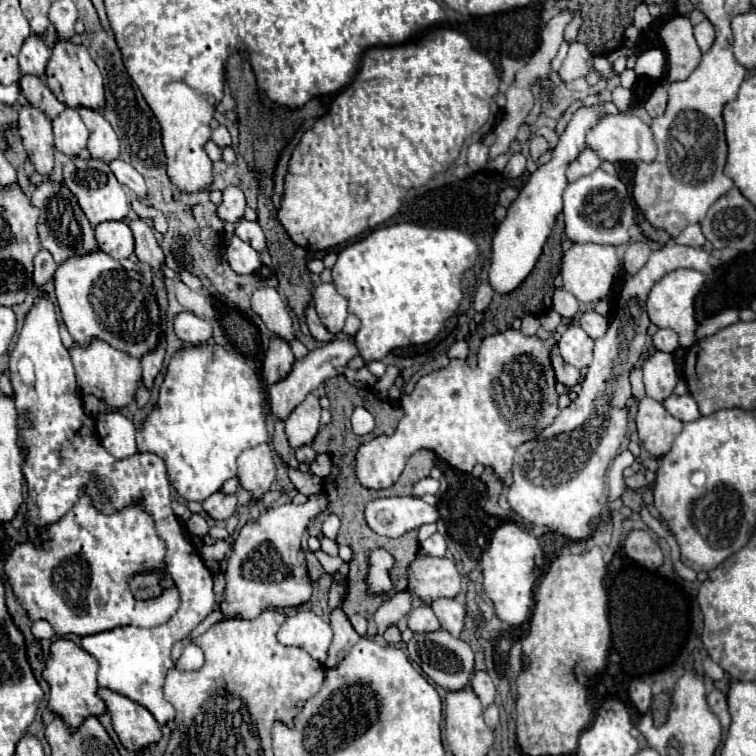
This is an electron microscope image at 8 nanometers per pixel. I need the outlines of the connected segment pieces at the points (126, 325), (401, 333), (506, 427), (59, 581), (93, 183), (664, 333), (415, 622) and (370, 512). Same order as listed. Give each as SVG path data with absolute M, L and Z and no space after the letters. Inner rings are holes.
M102 250L64 260L56 270L56 298L62 320L80 346L92 338L108 340L114 348L142 358L160 340L160 310L152 292L152 282L136 270L124 268Z
M394 224L376 228L360 242L350 244L338 254L332 266L336 290L348 300L348 312L356 314L362 322L354 344L366 362L382 360L392 348L426 344L442 330L444 323L458 308L462 300L462 274L474 266L478 258L478 244L468 232L458 228L424 228L416 224Z
M508 328L504 332L486 336L478 350L478 366L470 368L462 360L450 360L450 364L438 372L430 372L416 382L412 394L402 396L404 418L400 420L392 436L378 436L368 444L362 444L356 454L356 476L366 488L390 488L404 470L406 460L420 448L434 450L450 466L472 472L476 464L490 467L504 486L512 484L512 458L520 444L536 438L558 416L556 376L550 362L548 342L538 336L524 336L520 330Z
M80 496L78 504L56 524L44 528L40 532L44 536L44 544L34 546L32 542L20 544L20 548L12 550L12 556L8 556L6 574L10 578L10 584L20 598L22 606L26 608L30 620L48 620L56 634L76 634L76 636L88 636L96 632L104 632L108 628L116 628L120 624L134 624L152 628L156 624L164 624L178 608L180 596L176 596L176 588L172 580L164 578L164 594L154 600L136 600L128 592L128 578L136 572L144 570L162 570L164 568L164 542L156 536L152 518L144 512L142 504L128 506L122 512L116 514L102 514L96 512L88 496Z
M72 158L64 166L64 182L68 184L68 188L78 198L80 208L84 210L84 214L90 220L92 226L96 226L100 222L106 222L106 220L124 220L128 216L128 212L130 212L124 186L116 180L110 166L106 162L102 162L102 160Z
M660 328L652 336L652 340L654 340L654 346L662 352L674 352L678 348L678 336L676 336L674 330L668 330L668 328L664 328L664 330Z
M420 604L408 614L408 626L412 632L434 632L440 630L440 622L432 612L432 606Z
M402 496L402 498L376 498L372 502L368 502L366 506L366 522L368 526L380 534L380 536L402 536L408 530L420 528L426 522L438 522L440 514L436 510L436 506L426 504L422 498L412 498L412 496Z

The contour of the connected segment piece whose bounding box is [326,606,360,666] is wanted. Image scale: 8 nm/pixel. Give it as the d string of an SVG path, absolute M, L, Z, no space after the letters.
M340 606L330 612L330 626L334 630L334 640L330 644L326 666L328 664L338 664L346 656L348 648L352 648L352 644L356 644L356 640L360 640L360 636L352 628L348 616L344 614L344 610Z

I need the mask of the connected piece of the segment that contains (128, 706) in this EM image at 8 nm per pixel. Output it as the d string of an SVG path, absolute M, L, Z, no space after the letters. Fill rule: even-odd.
M98 688L98 696L106 702L112 726L128 750L138 752L140 748L152 746L160 740L160 724L142 704L108 688Z

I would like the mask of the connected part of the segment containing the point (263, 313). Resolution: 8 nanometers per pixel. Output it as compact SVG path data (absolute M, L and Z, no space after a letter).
M260 288L258 292L254 292L252 308L274 336L286 342L292 342L296 338L292 318L286 310L286 302L274 288Z

